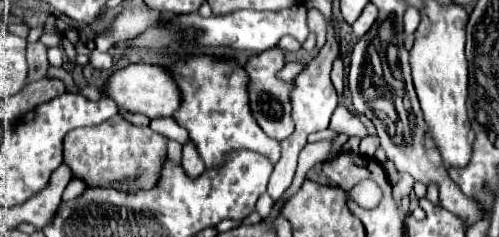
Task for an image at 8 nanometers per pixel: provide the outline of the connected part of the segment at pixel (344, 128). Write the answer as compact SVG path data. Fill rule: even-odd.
M338 106L336 112L331 117L330 130L338 132L338 134L347 134L348 136L360 136L360 138L366 138L368 136L368 130L358 120L358 116L354 116L352 112L348 112L342 106Z

